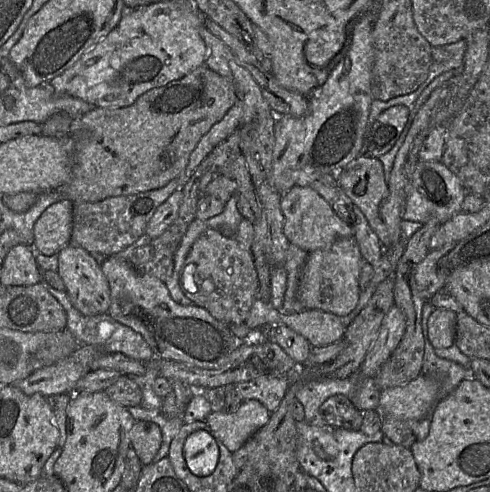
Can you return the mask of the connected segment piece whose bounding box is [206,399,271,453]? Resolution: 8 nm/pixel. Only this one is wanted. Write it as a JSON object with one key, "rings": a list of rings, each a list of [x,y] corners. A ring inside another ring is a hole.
{"rings":[[[245,400],[235,412],[215,408],[206,423],[232,453],[266,425],[271,412],[258,400]]]}

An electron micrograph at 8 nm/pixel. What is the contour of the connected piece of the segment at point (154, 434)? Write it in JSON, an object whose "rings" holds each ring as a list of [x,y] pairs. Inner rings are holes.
{"rings":[[[135,421],[129,438],[143,466],[153,463],[162,442],[160,427],[153,422]]]}

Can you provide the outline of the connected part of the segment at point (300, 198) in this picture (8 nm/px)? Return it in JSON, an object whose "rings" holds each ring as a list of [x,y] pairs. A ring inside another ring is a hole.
{"rings":[[[294,186],[282,194],[281,211],[284,216],[284,234],[289,242],[308,253],[328,248],[338,238],[354,235],[352,226],[342,220],[330,204],[310,187]]]}

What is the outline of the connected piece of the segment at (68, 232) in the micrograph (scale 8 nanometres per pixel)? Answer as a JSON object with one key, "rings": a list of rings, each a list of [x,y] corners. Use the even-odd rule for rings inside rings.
{"rings":[[[63,199],[50,205],[34,224],[32,248],[46,256],[58,254],[70,244],[73,229],[73,202]]]}

